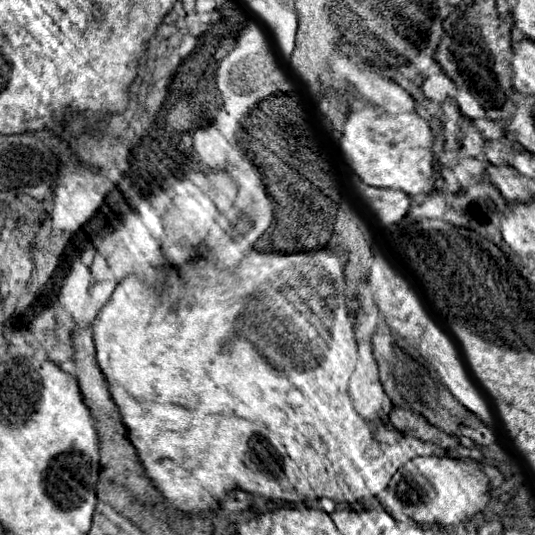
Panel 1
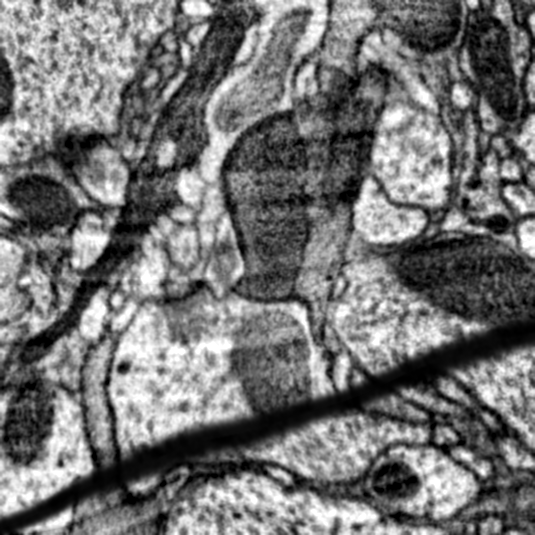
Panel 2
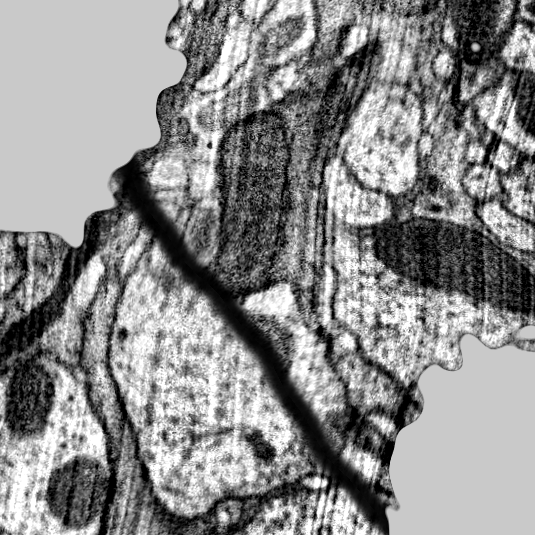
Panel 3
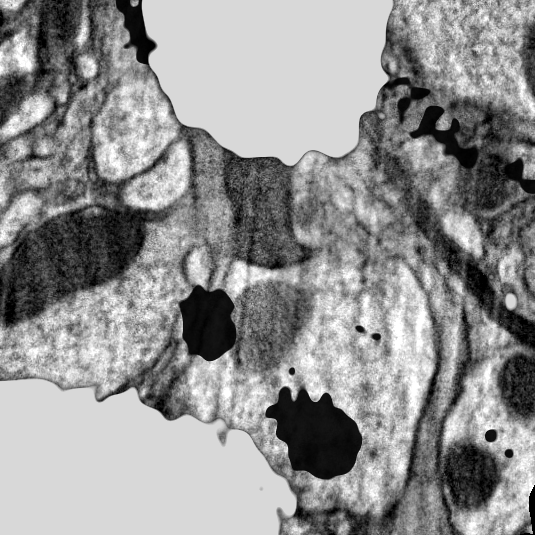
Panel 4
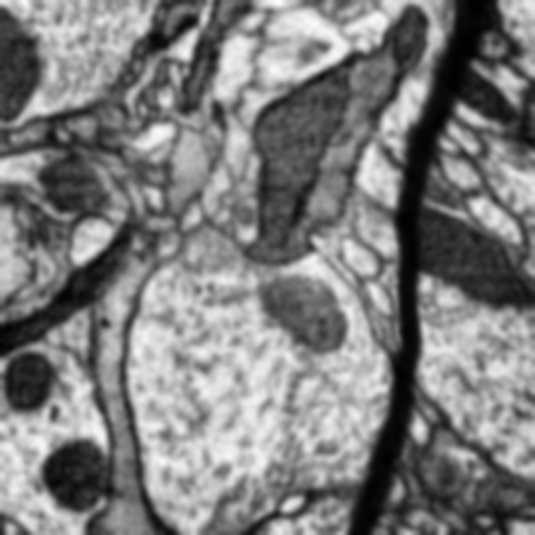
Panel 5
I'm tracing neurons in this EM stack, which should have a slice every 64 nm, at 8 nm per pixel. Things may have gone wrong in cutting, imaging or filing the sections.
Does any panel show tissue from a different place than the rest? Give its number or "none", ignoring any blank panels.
none

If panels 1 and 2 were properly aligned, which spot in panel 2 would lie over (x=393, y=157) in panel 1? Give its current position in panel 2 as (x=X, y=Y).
(x=418, y=171)

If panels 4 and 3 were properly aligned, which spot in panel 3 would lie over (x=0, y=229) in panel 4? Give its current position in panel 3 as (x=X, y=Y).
(x=514, y=233)

